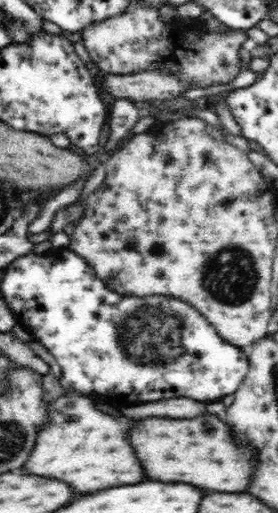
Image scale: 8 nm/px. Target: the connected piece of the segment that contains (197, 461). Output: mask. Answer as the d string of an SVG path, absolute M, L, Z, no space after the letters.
M205 414L193 420L169 420L169 418L143 418L143 420L133 420L133 428L129 430L129 442L147 474L151 480L161 480L161 482L183 482L183 484L193 484L197 488L205 490L215 490L215 492L243 492L245 490L245 480L249 480L249 452L237 452L233 444L229 444L229 432L225 432L225 422L219 418Z

